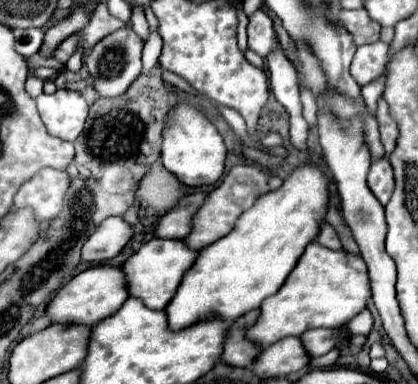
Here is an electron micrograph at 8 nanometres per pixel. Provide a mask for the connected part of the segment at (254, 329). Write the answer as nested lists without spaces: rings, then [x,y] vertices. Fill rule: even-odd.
[[[313,241],[307,245],[281,289],[261,303],[257,321],[247,329],[247,339],[259,347],[269,347],[283,337],[299,337],[311,327],[335,329],[363,311],[369,295],[371,287],[367,267],[361,257],[347,251],[331,251]]]

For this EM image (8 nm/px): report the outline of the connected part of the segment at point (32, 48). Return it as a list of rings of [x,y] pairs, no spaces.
[[[15,29],[13,33],[17,39],[15,47],[25,57],[31,57],[39,51],[39,47],[43,43],[43,35],[45,35],[41,29]]]

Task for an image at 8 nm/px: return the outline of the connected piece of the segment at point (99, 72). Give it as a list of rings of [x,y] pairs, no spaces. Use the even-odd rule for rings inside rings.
[[[123,27],[101,39],[97,45],[93,45],[87,53],[85,65],[91,73],[91,81],[99,95],[103,97],[117,97],[139,77],[141,73],[141,51],[143,51],[143,39],[131,29]]]

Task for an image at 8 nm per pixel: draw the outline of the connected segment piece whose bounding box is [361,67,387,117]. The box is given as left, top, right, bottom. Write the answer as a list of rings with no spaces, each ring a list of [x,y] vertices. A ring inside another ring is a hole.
[[[385,67],[385,75],[381,75],[381,79],[375,79],[373,83],[367,83],[361,89],[365,105],[369,107],[369,111],[373,111],[373,117],[375,117],[375,109],[377,109],[377,99],[383,95],[383,89],[385,89],[385,79],[387,79],[387,67]]]

